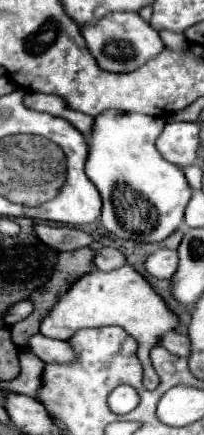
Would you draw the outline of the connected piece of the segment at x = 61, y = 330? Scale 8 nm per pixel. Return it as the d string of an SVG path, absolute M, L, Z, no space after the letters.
M125 265L109 273L97 269L75 281L73 287L59 299L59 303L41 323L41 333L51 339L67 341L69 337L73 337L75 331L85 327L121 325L129 335L133 335L139 341L137 357L145 369L143 375L145 389L155 389L159 385L159 377L151 365L149 351L161 341L165 333L173 331L179 323L181 323L179 317L167 307L165 299L149 285L149 281L141 273L137 273L131 265Z

